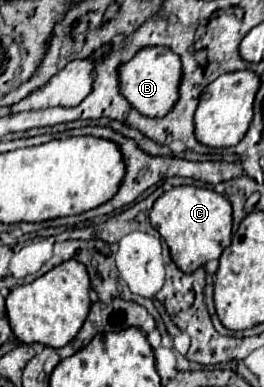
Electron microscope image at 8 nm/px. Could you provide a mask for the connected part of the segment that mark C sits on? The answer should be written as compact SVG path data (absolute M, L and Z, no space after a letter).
M177 186L163 196L159 196L151 208L151 226L167 242L169 252L177 268L185 274L205 266L209 260L217 260L221 252L231 244L231 202L207 188L197 186Z

